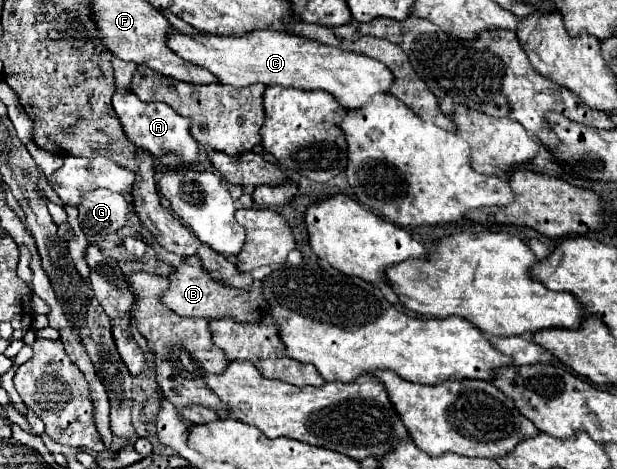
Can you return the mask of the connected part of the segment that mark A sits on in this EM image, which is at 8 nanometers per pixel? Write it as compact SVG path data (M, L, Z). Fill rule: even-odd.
M115 93L113 109L125 129L125 135L153 157L161 159L165 153L175 153L181 163L197 163L199 147L189 133L189 119L175 113L167 103L143 103L135 93Z

